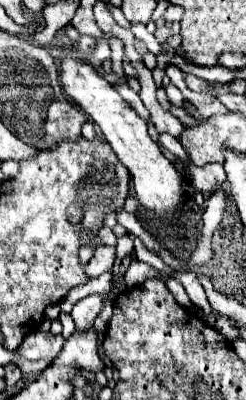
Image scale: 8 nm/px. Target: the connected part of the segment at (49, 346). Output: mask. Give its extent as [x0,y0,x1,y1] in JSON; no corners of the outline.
[20,331,64,359]

